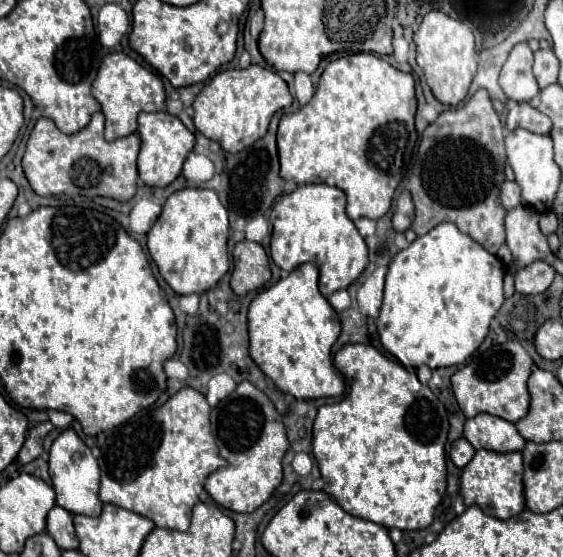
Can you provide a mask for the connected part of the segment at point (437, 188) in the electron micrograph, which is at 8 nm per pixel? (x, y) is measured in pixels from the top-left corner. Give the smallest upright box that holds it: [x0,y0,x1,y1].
[408,88,506,254]

